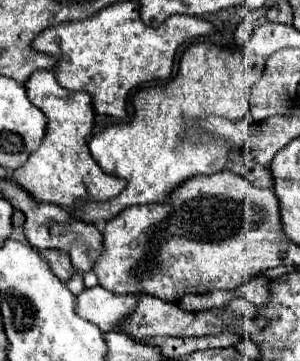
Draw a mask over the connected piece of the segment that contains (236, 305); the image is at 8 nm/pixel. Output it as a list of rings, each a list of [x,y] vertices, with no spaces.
[[[236,298],[228,304],[228,310],[232,310],[232,314],[240,314],[240,316],[248,316],[248,318],[256,318],[258,308],[252,306],[248,300],[244,298]]]

